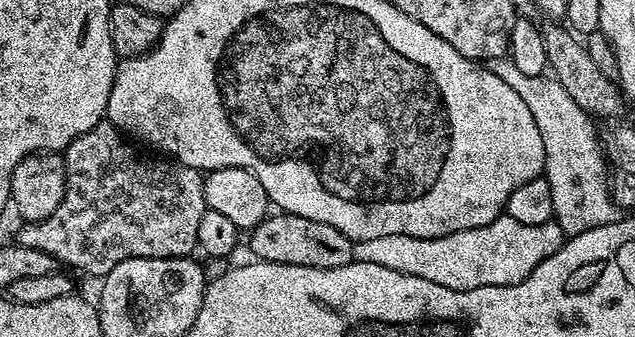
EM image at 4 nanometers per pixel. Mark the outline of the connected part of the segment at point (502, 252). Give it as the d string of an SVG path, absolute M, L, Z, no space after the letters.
M503 215L484 227L461 229L443 237L380 235L377 239L356 241L354 260L376 263L404 275L420 275L420 279L440 283L440 287L468 291L476 287L515 285L528 279L544 259L562 246L563 240L563 231L553 219L548 223L529 225L516 223L516 219Z

